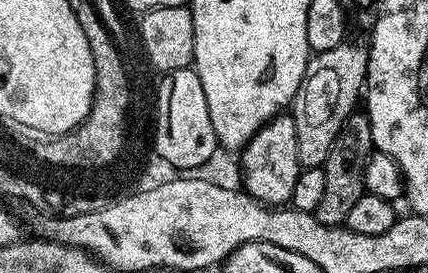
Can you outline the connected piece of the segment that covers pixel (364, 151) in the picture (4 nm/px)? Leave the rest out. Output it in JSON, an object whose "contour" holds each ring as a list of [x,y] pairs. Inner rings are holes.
{"contour":[[[352,114],[344,122],[343,128],[336,136],[336,140],[329,150],[328,158],[321,167],[323,173],[323,189],[319,192],[319,201],[313,205],[315,217],[325,226],[346,225],[349,213],[357,198],[365,195],[365,166],[373,151],[373,134],[366,114]]]}

